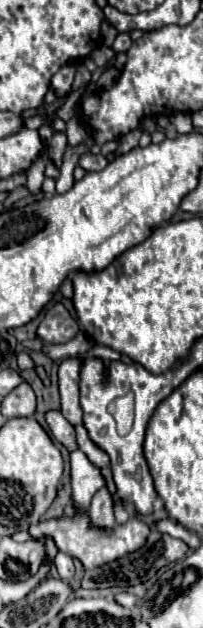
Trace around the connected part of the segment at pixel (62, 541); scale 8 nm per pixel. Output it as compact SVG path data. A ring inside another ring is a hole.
M89 514L73 516L71 520L65 520L65 518L43 520L43 522L33 524L29 528L29 534L31 536L39 536L39 534L51 536L61 552L67 552L73 558L79 558L81 564L87 570L97 568L97 566L103 566L103 564L109 564L109 562L113 562L117 558L123 558L123 556L127 556L127 554L143 548L143 544L147 542L149 532L151 532L151 528L145 522L141 522L139 518L131 518L123 526L115 526L111 530L95 530L95 528L89 528Z

